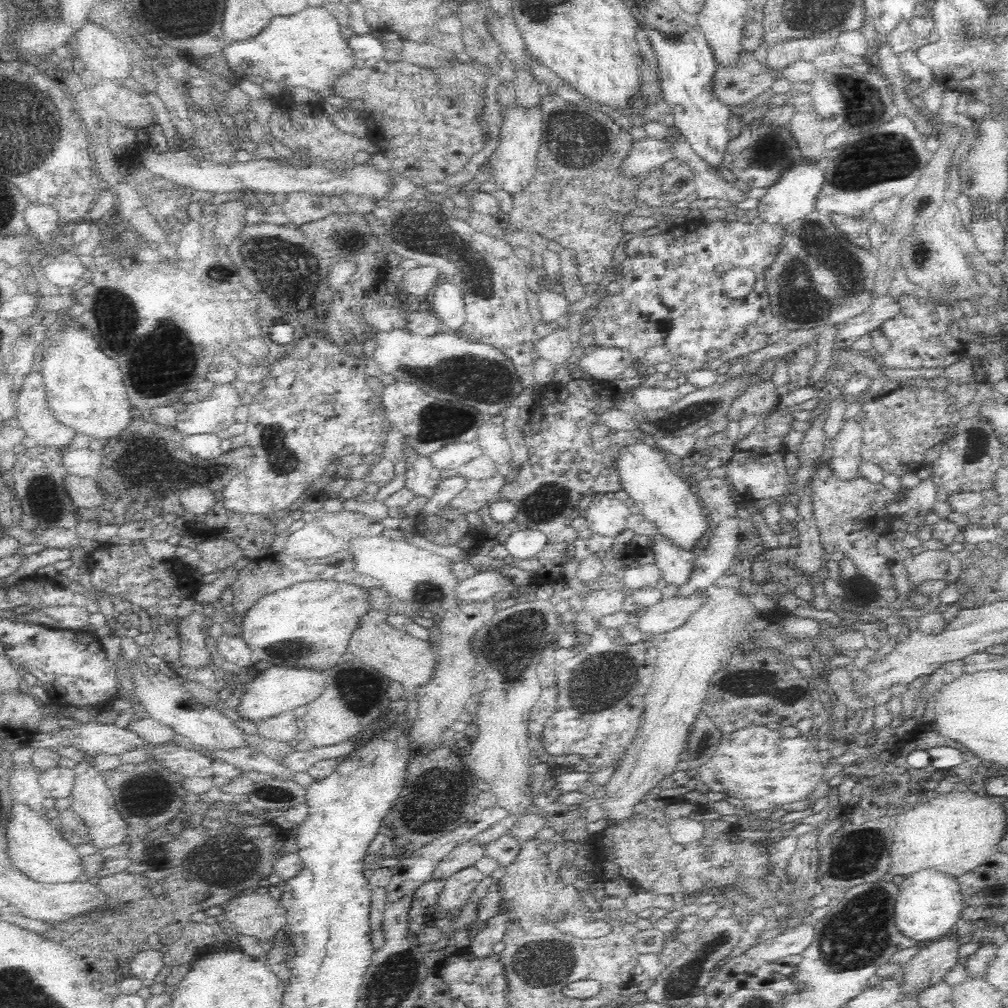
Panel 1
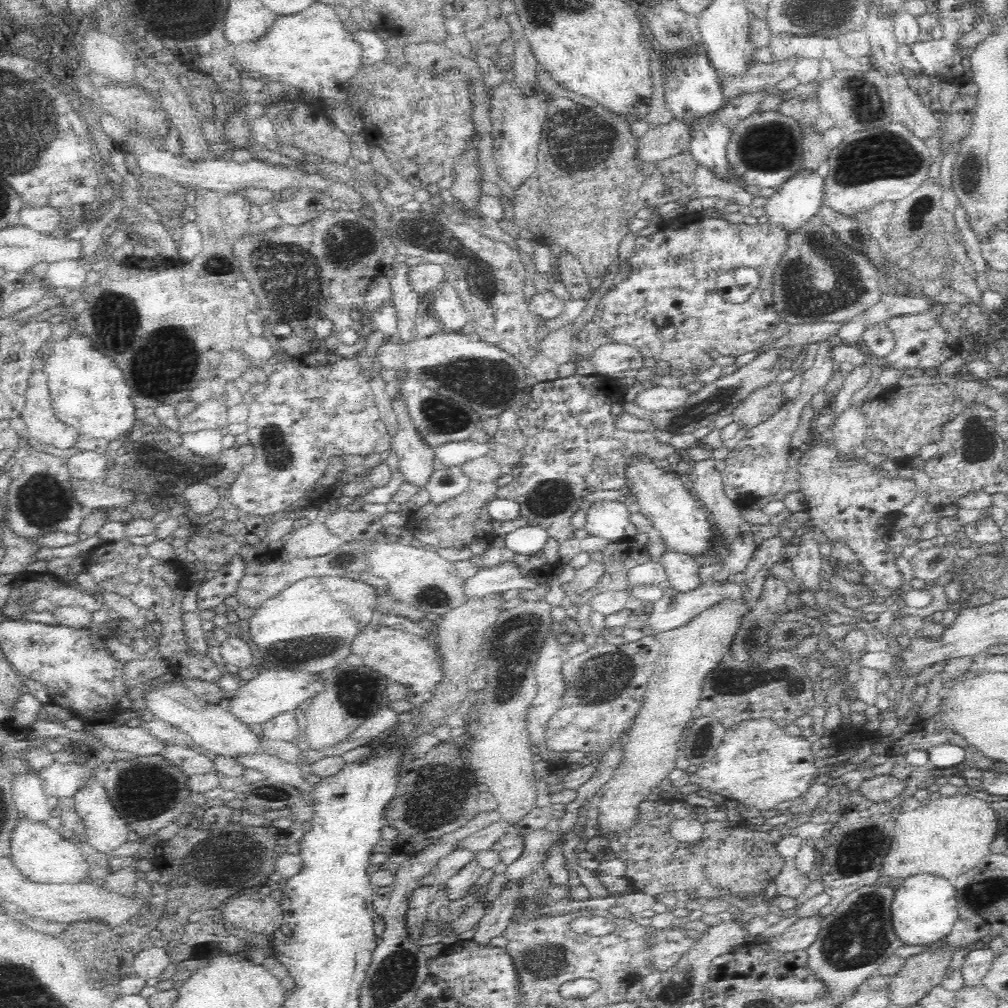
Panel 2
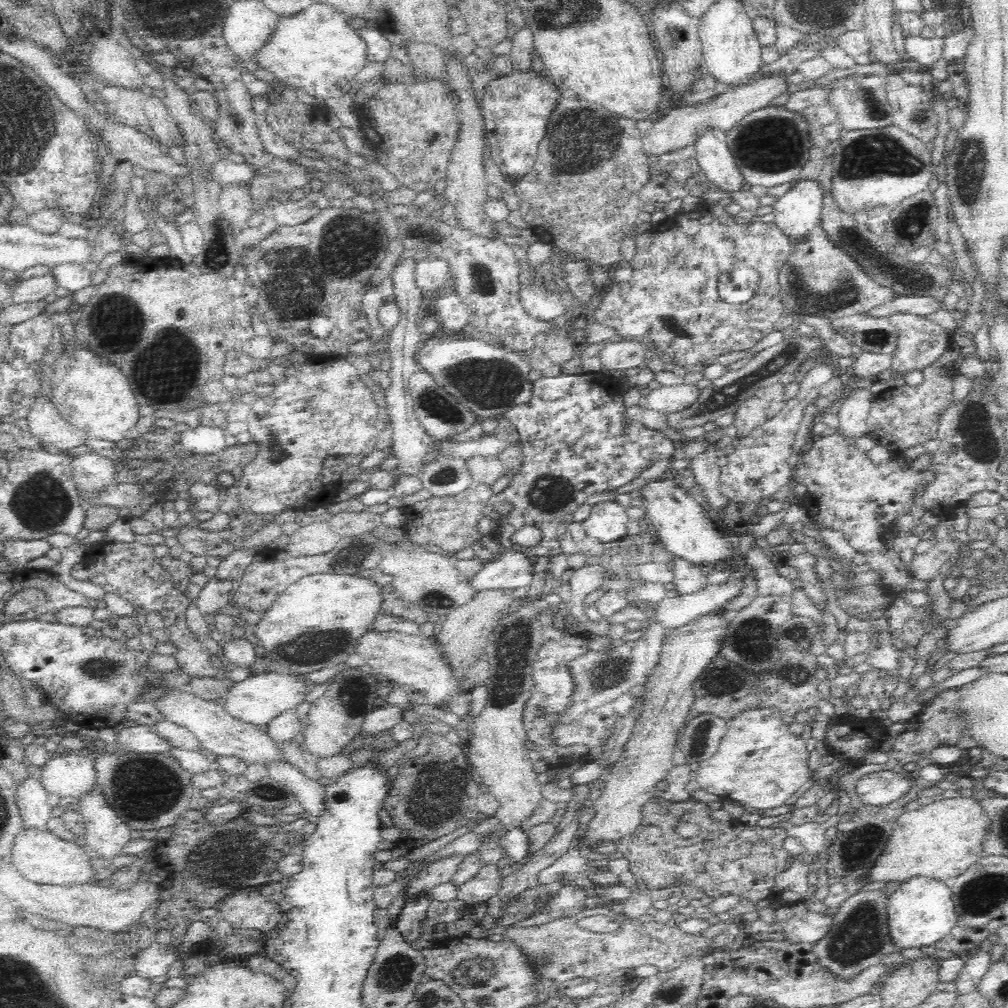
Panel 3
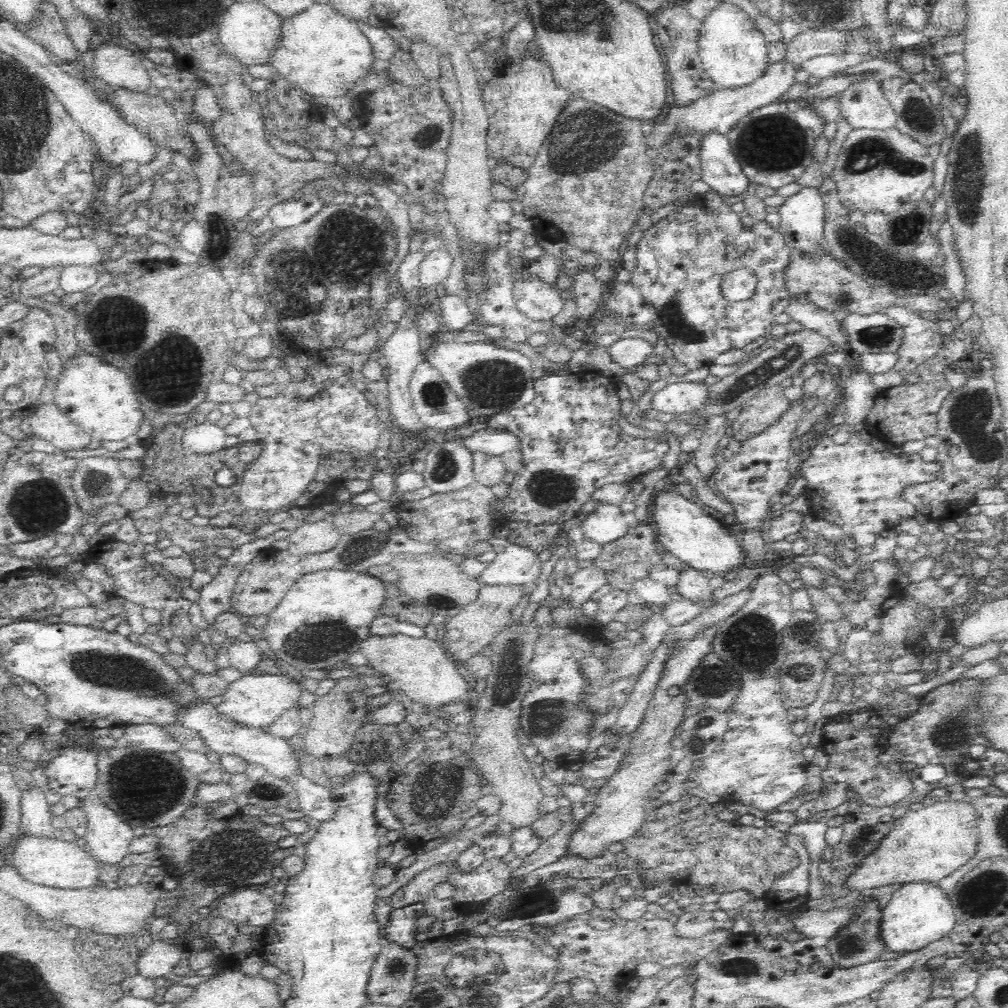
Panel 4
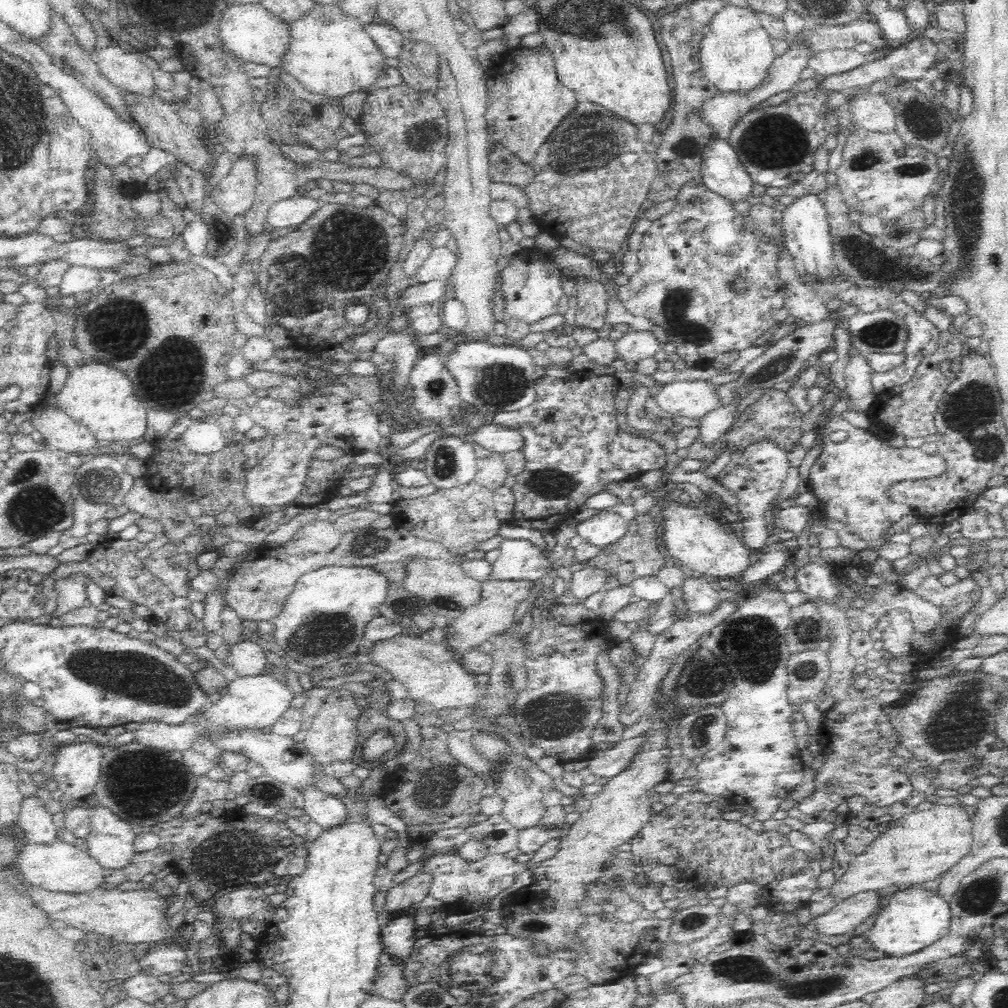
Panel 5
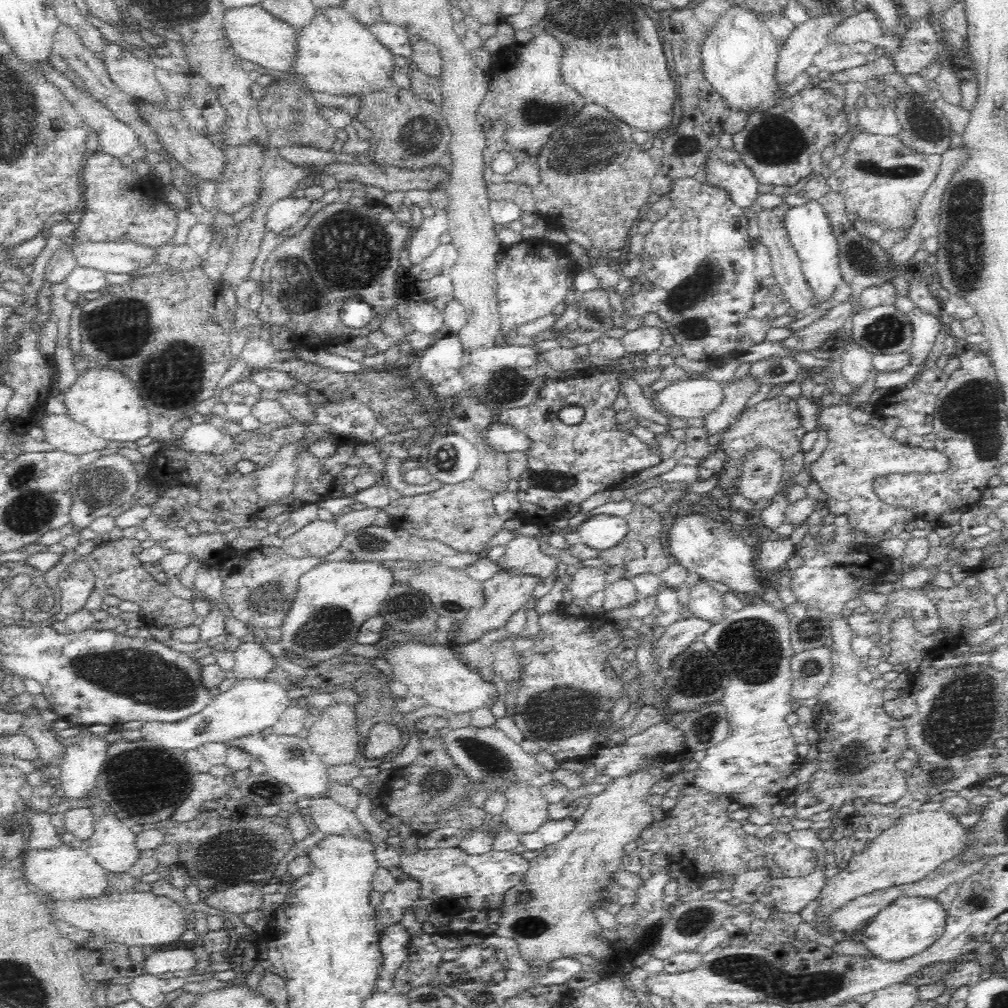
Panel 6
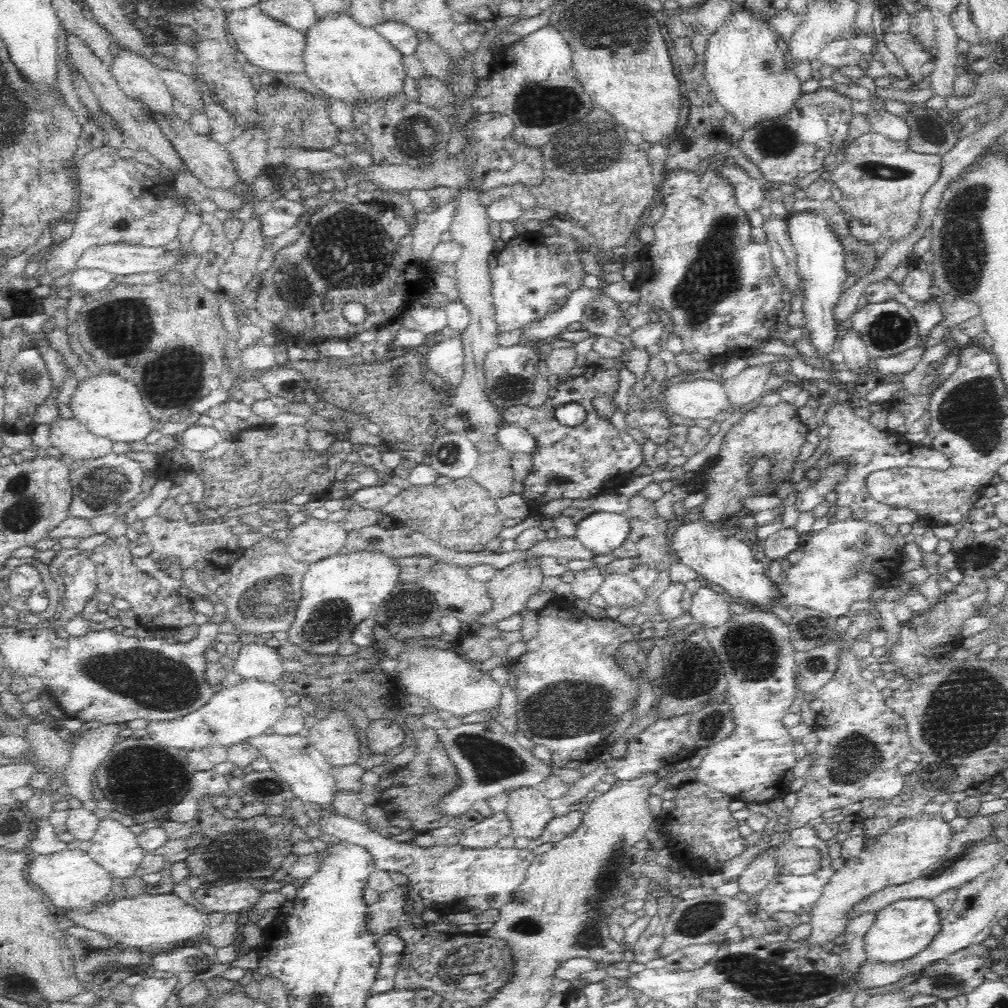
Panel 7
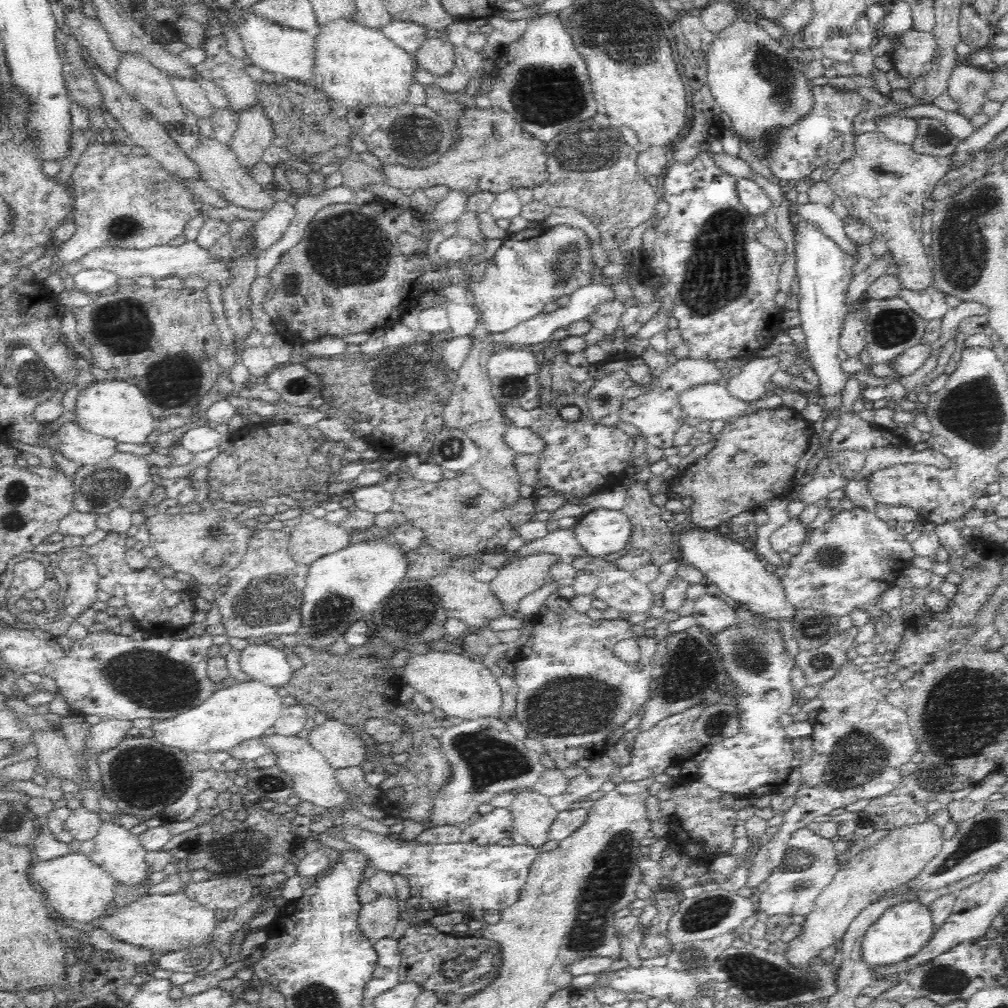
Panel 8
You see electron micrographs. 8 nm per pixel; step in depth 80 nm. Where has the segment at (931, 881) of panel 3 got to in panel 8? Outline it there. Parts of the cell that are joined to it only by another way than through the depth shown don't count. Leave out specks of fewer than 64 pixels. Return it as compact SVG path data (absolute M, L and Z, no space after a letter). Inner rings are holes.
M917 898L894 903L885 908L880 918L866 930L862 940L862 957L870 968L897 964L918 954L930 942L935 930L930 905L922 904Z

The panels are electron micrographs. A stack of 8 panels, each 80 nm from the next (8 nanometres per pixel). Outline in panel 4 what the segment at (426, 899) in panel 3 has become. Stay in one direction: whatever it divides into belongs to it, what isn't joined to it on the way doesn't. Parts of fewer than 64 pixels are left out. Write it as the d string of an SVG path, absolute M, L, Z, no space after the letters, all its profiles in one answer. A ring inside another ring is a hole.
M420 901L393 909L383 931L384 940L392 940L412 949L418 943L416 924L418 918L425 914L424 908L424 901Z

